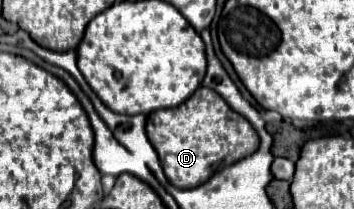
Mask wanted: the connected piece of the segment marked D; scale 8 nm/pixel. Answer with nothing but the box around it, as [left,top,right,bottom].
[147,87,259,189]

